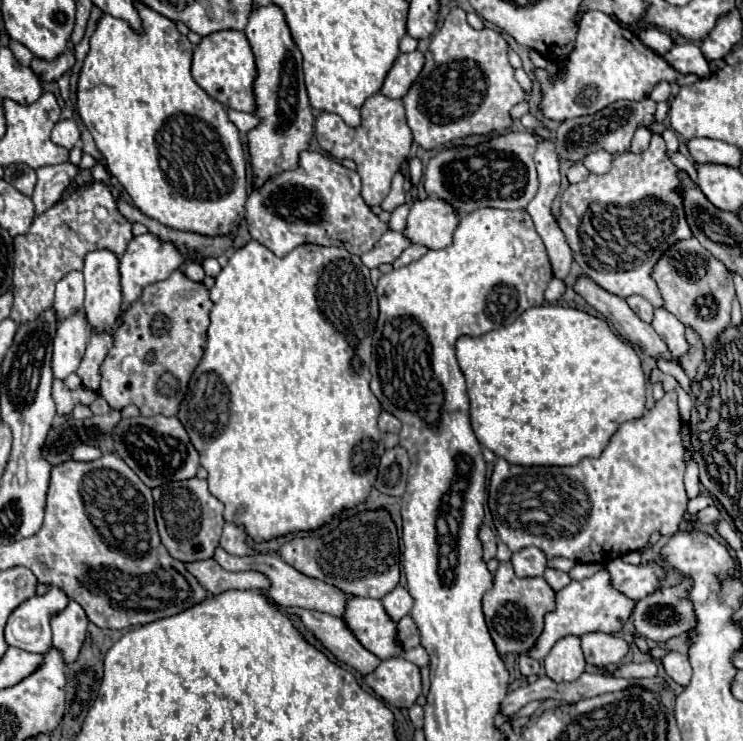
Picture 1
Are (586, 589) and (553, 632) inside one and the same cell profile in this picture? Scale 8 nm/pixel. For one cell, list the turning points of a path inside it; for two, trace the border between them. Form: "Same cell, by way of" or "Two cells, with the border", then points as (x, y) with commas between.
Same cell, by way of (586, 590), (563, 602), (561, 611)

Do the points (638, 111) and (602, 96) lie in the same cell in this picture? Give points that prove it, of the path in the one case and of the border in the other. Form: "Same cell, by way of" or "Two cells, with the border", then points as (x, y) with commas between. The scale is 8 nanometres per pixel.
Two cells, with the border (561, 122), (571, 118), (596, 114), (599, 110), (603, 110), (603, 108), (619, 100), (639, 101), (649, 97)

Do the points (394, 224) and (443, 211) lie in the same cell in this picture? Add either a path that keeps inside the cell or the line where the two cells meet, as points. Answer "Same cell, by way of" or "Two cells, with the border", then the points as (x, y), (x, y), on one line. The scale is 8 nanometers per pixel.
Two cells, with the border (404, 232), (405, 228), (407, 227), (407, 218), (409, 212), (411, 211), (411, 206), (413, 206), (413, 204), (418, 200)

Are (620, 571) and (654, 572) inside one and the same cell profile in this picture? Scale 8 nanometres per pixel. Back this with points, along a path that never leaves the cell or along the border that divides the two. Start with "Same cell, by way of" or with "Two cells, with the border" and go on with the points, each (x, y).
Same cell, by way of (637, 575)

